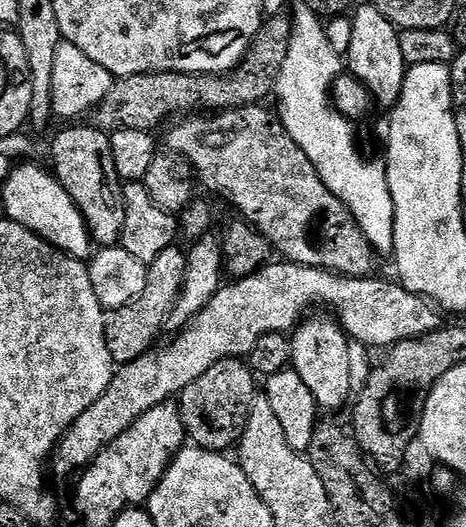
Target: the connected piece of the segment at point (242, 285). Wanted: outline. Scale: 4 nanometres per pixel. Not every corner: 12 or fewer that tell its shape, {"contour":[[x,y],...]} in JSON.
{"contour":[[268,262],[174,336],[122,364],[63,434],[59,475],[87,467],[217,361],[332,307],[356,344],[433,333],[398,281]]}

